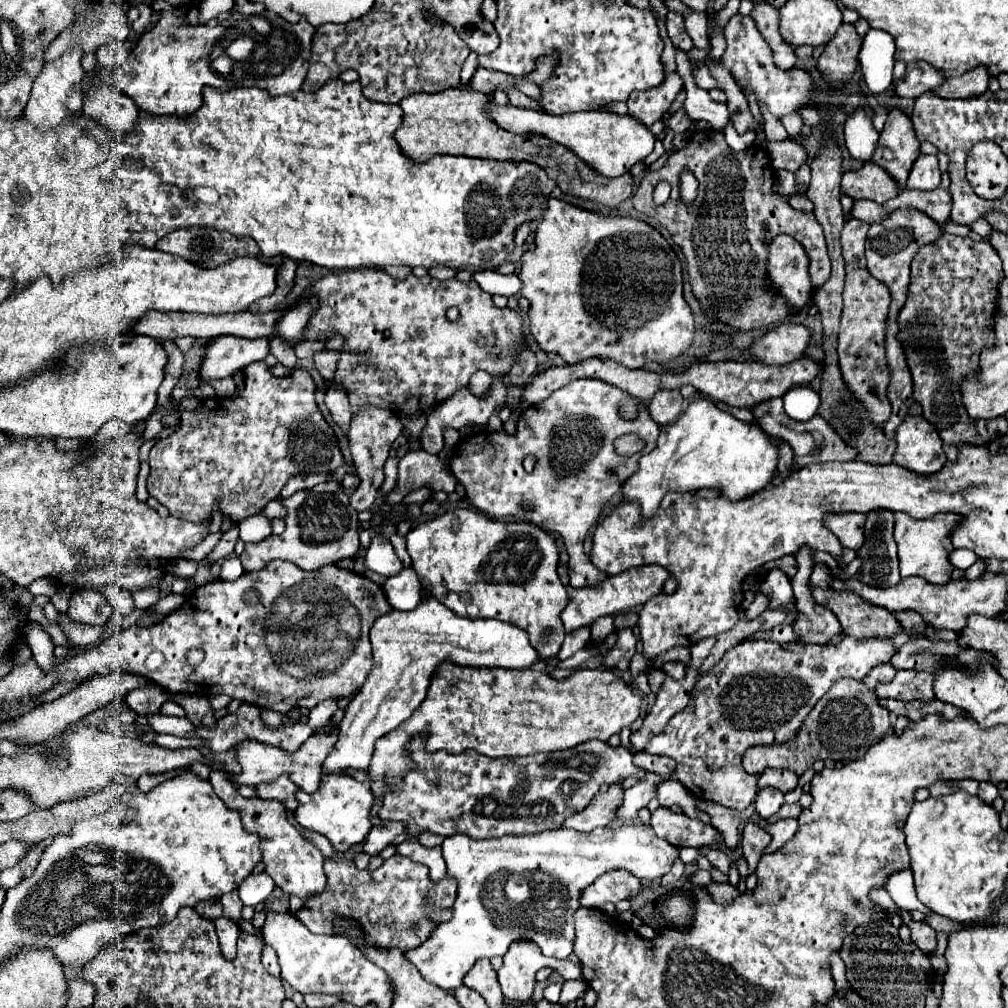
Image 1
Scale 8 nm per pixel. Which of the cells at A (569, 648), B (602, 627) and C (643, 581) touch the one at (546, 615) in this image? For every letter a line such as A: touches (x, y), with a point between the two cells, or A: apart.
A: touches (561, 645)
B: apart
C: touches (564, 608)

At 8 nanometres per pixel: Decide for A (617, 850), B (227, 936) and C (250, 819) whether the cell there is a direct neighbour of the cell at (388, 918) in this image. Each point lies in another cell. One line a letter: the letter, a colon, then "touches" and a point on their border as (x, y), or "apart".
A: touches (456, 888)
B: apart
C: touches (326, 882)

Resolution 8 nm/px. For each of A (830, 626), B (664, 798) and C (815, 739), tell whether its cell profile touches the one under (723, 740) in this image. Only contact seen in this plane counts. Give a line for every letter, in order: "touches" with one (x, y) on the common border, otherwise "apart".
A: touches (810, 644)
B: touches (685, 786)
C: touches (795, 730)

